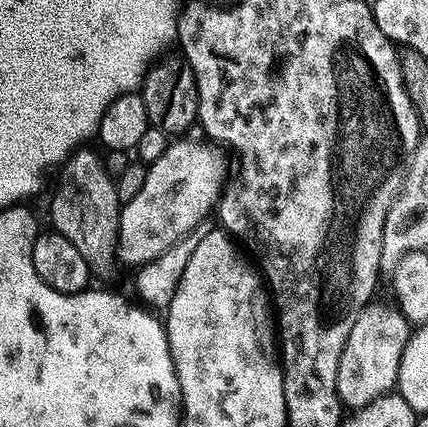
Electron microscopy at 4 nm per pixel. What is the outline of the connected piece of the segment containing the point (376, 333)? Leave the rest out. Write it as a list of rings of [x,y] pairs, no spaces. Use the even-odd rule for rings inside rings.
[[[367,304],[357,314],[351,327],[351,335],[347,335],[343,355],[339,355],[337,393],[341,396],[342,406],[345,407],[360,407],[373,400],[373,388],[377,388],[378,394],[385,395],[397,384],[397,371],[405,344],[409,342],[411,323],[401,314],[396,304],[375,304]]]

